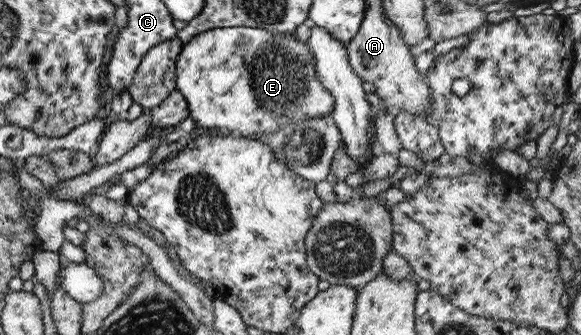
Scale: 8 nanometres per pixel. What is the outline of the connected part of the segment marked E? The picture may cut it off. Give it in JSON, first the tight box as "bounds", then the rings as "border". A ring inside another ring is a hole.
{"bounds":[174,25,334,137],"border":[[[246,25],[215,27],[214,29],[192,36],[188,42],[182,44],[182,48],[180,48],[178,56],[176,56],[176,62],[174,62],[174,71],[176,71],[175,90],[183,95],[189,111],[189,116],[193,119],[195,125],[213,127],[218,129],[218,131],[223,131],[230,135],[252,137],[254,134],[258,136],[258,134],[264,134],[264,132],[270,134],[270,132],[278,130],[282,124],[299,122],[300,120],[316,118],[318,116],[326,116],[326,114],[331,114],[332,108],[334,108],[334,97],[332,97],[330,91],[316,79],[316,73],[314,73],[314,59],[312,59],[312,53],[310,53],[310,49],[308,49],[308,43],[298,41],[295,33],[292,33],[292,35],[286,35],[286,33],[284,33],[284,36],[282,36],[272,31]]]}

